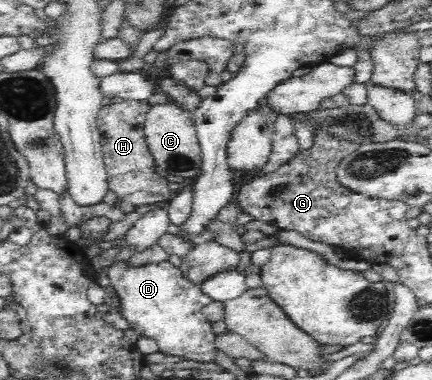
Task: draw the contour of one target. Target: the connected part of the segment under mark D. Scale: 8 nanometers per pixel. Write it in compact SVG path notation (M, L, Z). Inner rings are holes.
M169 261L149 263L138 267L128 267L125 262L113 264L107 271L110 285L116 290L120 298L120 312L124 321L140 337L153 338L158 342L158 351L162 359L168 356L179 356L195 362L215 362L216 335L213 333L212 324L201 312L204 306L211 304L213 300L205 294L200 285L194 285L183 276L183 271Z

